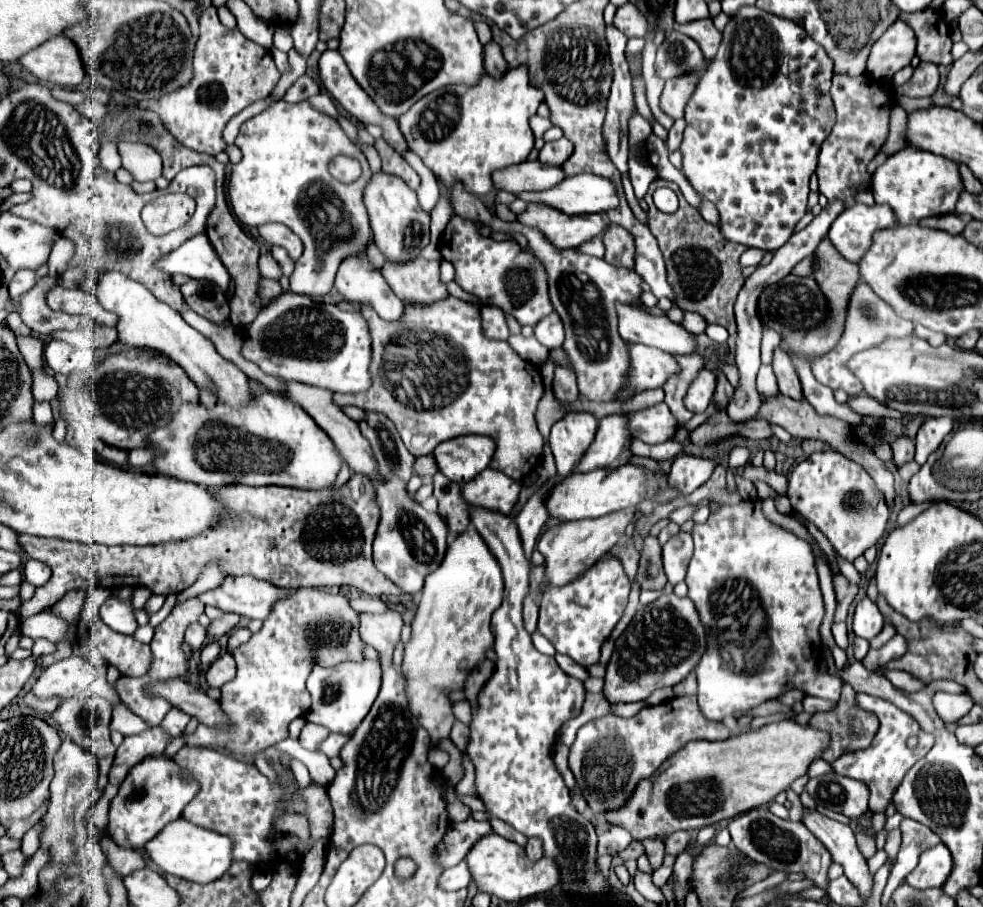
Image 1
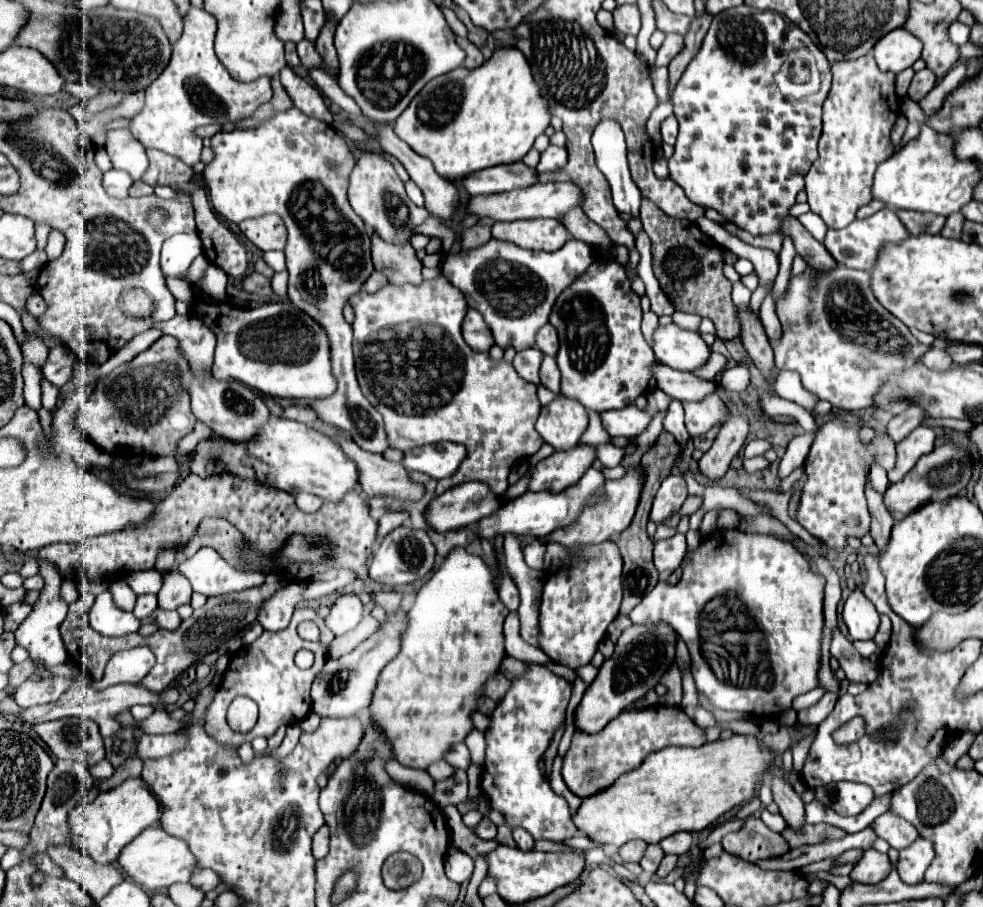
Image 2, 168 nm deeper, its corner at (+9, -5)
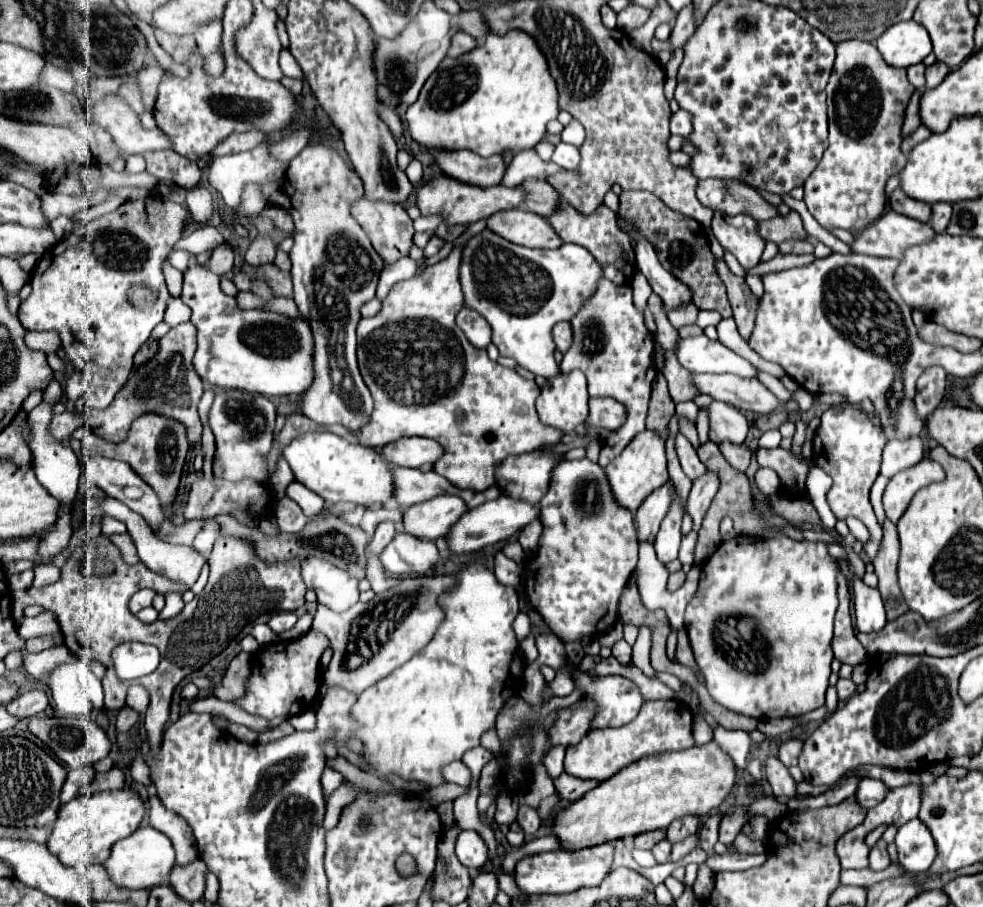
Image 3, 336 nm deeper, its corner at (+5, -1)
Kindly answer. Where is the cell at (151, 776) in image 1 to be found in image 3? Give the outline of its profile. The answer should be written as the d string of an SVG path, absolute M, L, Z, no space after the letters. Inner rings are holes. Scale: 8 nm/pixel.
M126 790L78 796L60 808L58 818L52 824L52 834L46 846L52 854L56 854L56 858L64 866L100 864L100 862L104 864L112 844L120 838L130 836L138 828L142 818L144 818L144 802L138 796L128 796Z

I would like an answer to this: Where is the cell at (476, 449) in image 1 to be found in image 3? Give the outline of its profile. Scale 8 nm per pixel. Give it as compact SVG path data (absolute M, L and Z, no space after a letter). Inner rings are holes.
M400 438L382 446L382 456L392 466L420 468L422 464L434 464L442 454L442 446L430 438Z

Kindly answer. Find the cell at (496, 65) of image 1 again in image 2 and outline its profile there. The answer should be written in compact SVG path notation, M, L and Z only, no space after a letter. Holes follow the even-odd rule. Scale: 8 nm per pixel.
M456 38L456 40L458 40L458 44L464 48L464 52L466 52L466 62L464 62L466 68L478 68L478 66L484 64L484 56L482 56L482 52L478 50L476 44L472 44L468 38Z

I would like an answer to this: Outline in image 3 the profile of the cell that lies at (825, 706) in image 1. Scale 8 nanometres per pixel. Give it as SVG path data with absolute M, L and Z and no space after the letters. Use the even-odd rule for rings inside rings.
M840 678L836 686L838 686L838 698L840 698L840 702L848 700L848 698L856 692L856 684L854 684L852 680L844 680L844 678Z

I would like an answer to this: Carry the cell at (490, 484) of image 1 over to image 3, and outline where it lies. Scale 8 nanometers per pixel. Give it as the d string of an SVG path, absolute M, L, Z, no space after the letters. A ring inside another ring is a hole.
M436 496L428 502L410 506L404 510L402 524L406 534L426 538L426 540L438 540L448 534L450 526L466 512L466 504L460 496Z

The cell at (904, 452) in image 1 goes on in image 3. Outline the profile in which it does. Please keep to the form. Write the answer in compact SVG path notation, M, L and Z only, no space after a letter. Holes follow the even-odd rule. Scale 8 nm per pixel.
M930 366L918 378L916 388L916 410L920 418L926 418L946 396L946 372L938 366Z

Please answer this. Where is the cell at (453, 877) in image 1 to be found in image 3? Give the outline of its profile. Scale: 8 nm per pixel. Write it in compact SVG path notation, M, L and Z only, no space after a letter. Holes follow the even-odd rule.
M462 830L456 840L456 856L470 870L480 870L488 862L488 846L474 830Z

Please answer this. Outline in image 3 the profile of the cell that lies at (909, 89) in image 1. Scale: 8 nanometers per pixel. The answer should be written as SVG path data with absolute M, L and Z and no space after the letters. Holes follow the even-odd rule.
M934 62L932 66L928 66L928 70L926 70L926 88L934 88L936 84L940 84L950 70L952 68L944 62Z

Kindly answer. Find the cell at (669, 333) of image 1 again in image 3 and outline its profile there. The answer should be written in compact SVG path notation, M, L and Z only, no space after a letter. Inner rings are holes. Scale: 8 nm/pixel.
M706 336L680 338L678 362L692 374L736 374L742 378L756 378L758 370L748 360L722 346L718 340Z

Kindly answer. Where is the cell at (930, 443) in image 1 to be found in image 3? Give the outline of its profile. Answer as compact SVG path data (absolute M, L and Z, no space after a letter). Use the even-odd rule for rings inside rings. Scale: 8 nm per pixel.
M920 436L908 440L890 440L882 452L880 474L892 478L894 474L918 464L922 458L924 458L924 444Z

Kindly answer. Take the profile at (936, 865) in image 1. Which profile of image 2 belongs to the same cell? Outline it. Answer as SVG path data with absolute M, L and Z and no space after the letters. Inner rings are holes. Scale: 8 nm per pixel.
M918 838L912 846L900 850L898 874L904 884L920 884L924 882L924 872L932 864L936 852L932 842Z

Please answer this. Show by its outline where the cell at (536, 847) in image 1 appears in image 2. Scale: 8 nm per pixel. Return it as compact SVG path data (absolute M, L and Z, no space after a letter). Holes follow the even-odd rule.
M516 828L516 830L514 830L514 840L516 840L516 846L518 846L522 852L530 852L530 850L534 848L532 836L530 836L526 830L522 830L522 828Z

